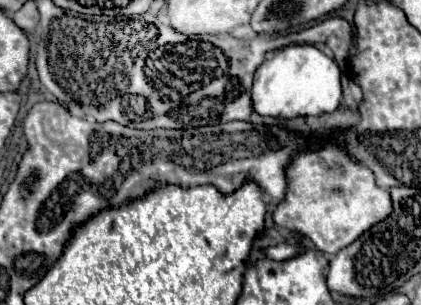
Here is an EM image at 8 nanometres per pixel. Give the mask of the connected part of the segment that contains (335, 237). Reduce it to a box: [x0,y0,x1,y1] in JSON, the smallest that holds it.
[274,145,392,255]

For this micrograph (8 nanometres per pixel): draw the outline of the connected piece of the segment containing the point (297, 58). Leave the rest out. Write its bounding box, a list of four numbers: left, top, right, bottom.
[252,45,342,117]

